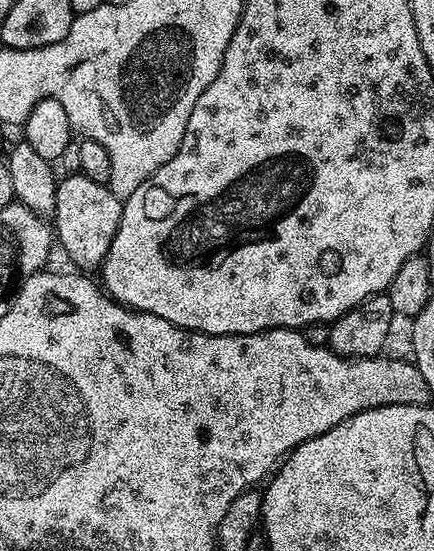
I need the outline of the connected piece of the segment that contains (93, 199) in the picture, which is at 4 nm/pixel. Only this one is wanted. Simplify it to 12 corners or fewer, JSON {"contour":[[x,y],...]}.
{"contour":[[80,174],[58,183],[55,240],[96,269],[123,202]]}

